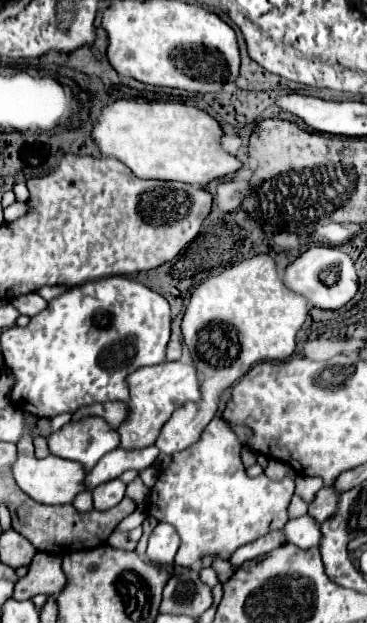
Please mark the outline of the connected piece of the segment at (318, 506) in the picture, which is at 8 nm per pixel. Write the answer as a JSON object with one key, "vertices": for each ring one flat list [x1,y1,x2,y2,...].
{"vertices":[[322,487,316,495,316,499,310,503,308,513,318,521,324,523,338,507,340,501,340,493,336,491,336,487]]}

